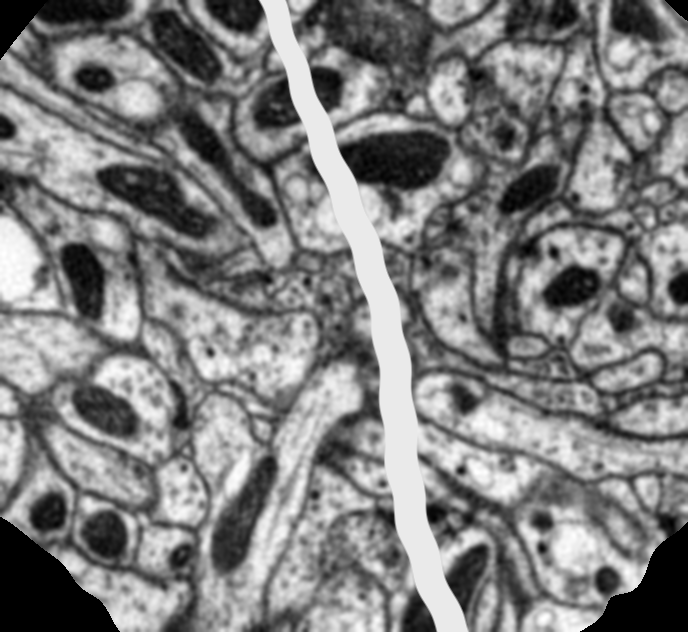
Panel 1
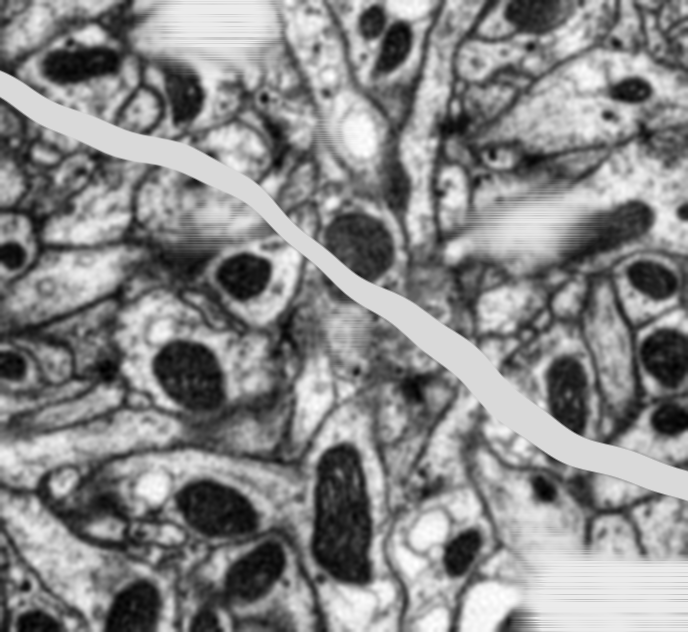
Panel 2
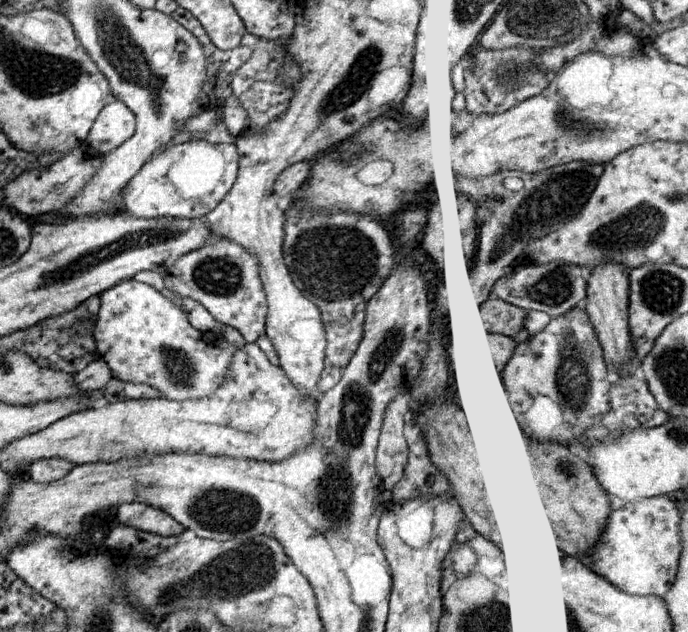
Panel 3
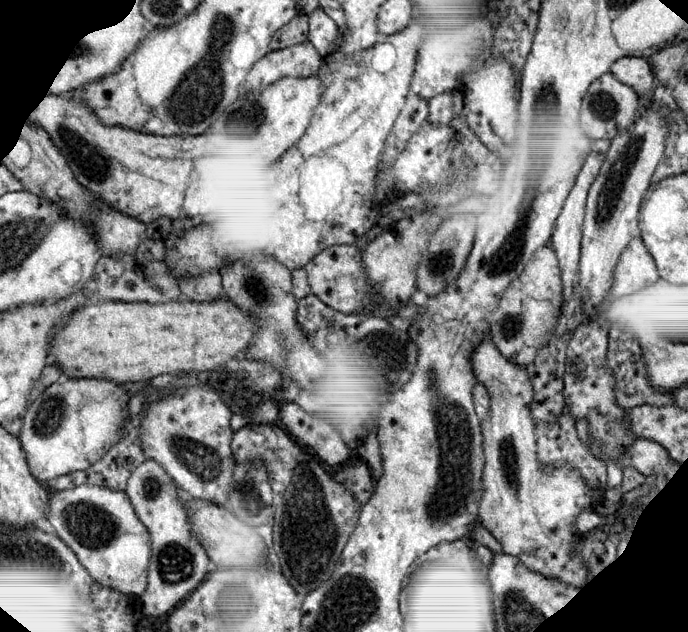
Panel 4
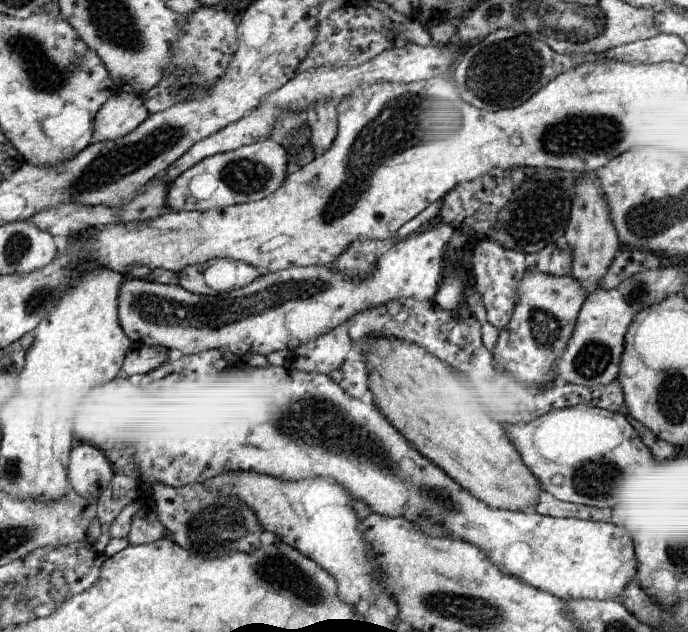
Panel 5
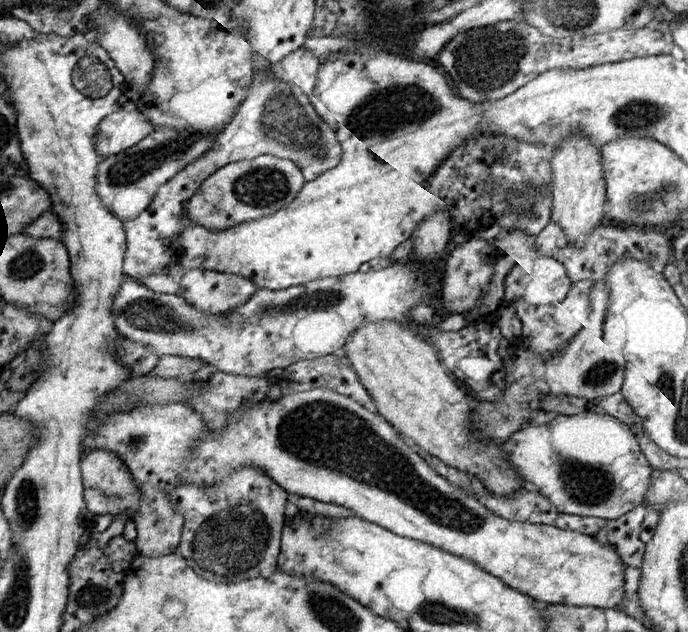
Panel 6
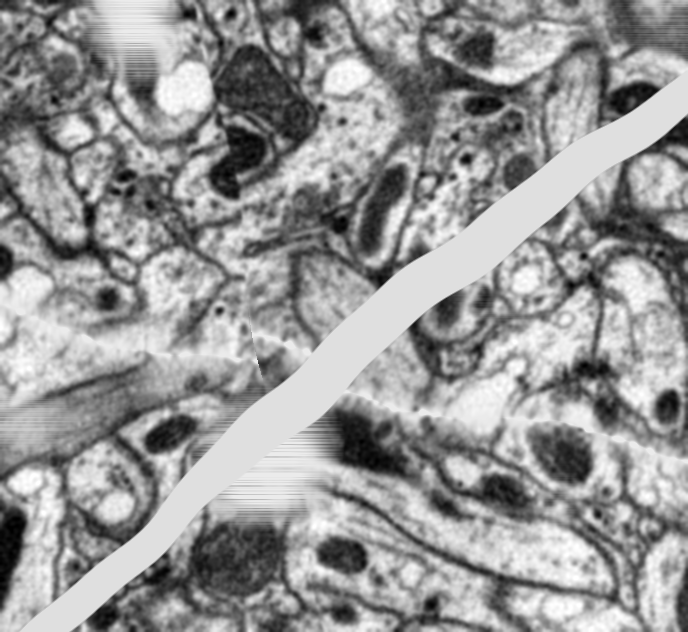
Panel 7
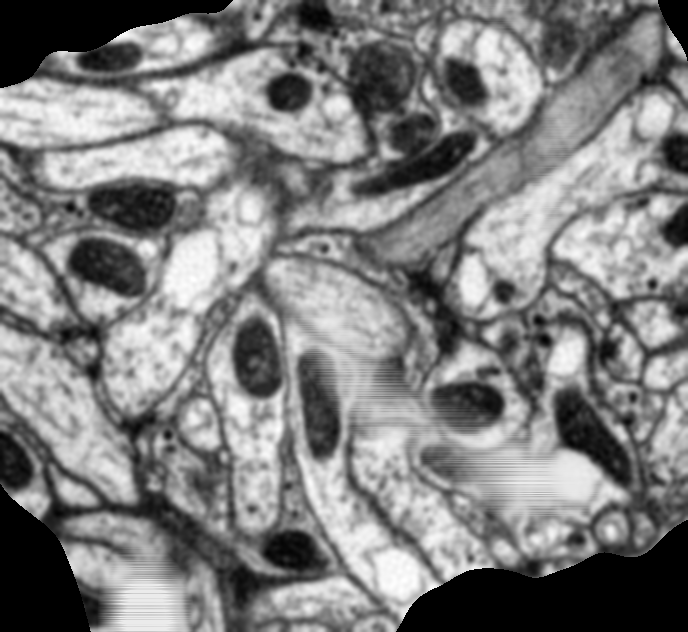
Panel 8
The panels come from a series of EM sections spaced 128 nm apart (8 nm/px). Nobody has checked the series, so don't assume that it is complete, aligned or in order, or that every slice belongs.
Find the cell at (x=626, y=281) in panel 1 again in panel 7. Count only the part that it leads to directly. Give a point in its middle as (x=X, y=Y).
(x=69, y=132)

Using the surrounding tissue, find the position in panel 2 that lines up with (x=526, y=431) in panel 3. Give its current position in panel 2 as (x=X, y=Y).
(x=495, y=447)

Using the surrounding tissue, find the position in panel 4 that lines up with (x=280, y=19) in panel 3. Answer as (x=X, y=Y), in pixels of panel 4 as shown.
(x=606, y=469)

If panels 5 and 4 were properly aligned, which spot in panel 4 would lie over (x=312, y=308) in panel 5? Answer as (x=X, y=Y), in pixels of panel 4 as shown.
(x=370, y=296)

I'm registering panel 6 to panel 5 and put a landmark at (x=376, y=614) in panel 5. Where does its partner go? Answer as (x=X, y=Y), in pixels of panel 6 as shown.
(x=388, y=625)

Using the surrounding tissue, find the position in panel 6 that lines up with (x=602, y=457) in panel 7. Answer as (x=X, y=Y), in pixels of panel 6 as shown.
(x=607, y=479)

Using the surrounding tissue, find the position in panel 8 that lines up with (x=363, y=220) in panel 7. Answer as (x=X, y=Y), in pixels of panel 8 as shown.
(x=329, y=392)

